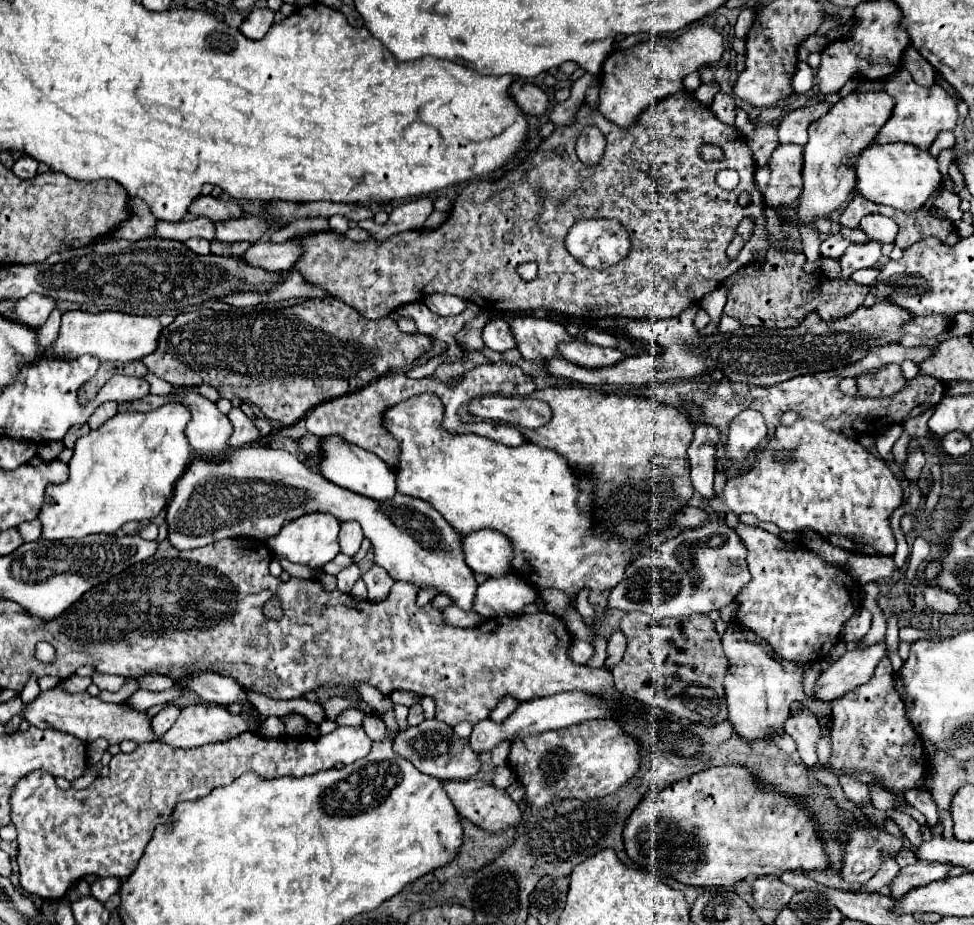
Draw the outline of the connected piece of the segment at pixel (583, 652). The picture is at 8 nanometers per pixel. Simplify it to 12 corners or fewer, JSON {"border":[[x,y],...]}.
{"border":[[572,641],[570,659],[586,665],[594,649],[588,641]]}

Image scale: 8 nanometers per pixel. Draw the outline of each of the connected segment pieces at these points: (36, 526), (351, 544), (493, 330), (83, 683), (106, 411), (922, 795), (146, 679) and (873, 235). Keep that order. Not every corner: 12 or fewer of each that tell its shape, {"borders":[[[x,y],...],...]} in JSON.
{"borders":[[[38,519],[22,523],[24,541],[38,541],[42,523]],[[356,521],[342,523],[340,551],[352,557],[360,549],[362,529]],[[492,319],[482,339],[492,351],[516,347],[504,319]],[[72,675],[62,681],[68,693],[86,691],[90,677]],[[112,401],[100,405],[88,421],[90,429],[102,427],[118,413]],[[908,789],[904,797],[912,807],[924,813],[934,831],[938,813],[930,793]],[[142,675],[138,683],[148,691],[166,691],[174,685],[164,675]],[[880,213],[866,215],[860,229],[878,243],[894,243],[896,223]]]}

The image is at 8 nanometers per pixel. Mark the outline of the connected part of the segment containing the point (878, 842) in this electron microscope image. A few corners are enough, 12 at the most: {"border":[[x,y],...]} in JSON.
{"border":[[850,821],[844,845],[848,883],[864,885],[886,851],[896,857],[902,839],[874,825]]}

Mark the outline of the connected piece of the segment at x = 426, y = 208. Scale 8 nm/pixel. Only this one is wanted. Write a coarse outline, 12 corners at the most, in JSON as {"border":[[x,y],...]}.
{"border":[[428,197],[406,201],[390,213],[388,223],[374,219],[358,225],[376,241],[394,233],[422,229],[434,209]]}

